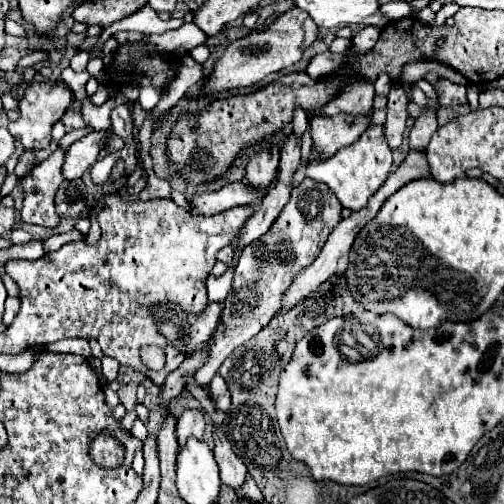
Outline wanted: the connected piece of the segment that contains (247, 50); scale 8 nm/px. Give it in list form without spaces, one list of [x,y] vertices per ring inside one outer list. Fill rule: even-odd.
[[[292,8],[286,14],[282,14],[280,18],[276,18],[266,30],[252,32],[246,38],[230,44],[224,50],[222,58],[216,62],[216,66],[212,70],[212,78],[206,82],[204,94],[222,92],[222,90],[238,88],[238,86],[250,86],[272,72],[288,68],[302,58],[304,48],[308,48],[316,38],[318,38],[318,26],[314,26],[312,18],[306,12]]]

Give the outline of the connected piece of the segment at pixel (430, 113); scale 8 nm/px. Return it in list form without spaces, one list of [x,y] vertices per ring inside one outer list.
[[[426,108],[422,110],[422,114],[416,118],[416,124],[410,130],[410,150],[416,152],[424,152],[424,148],[428,146],[432,134],[436,132],[438,122],[436,122],[436,110],[434,108]]]

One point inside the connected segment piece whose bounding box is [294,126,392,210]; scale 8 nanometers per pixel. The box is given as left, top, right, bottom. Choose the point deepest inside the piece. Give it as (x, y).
(354, 173)

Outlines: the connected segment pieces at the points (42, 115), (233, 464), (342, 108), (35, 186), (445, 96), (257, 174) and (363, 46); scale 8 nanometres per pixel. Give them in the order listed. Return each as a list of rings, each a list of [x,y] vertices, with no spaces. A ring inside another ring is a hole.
[[[32,82],[26,88],[26,92],[20,100],[20,118],[16,122],[8,124],[10,134],[14,138],[18,138],[25,149],[41,150],[48,148],[51,142],[50,130],[52,130],[54,122],[58,122],[62,118],[70,100],[72,100],[72,94],[70,94],[66,84],[38,84],[38,82]]]
[[[214,426],[214,456],[216,456],[216,462],[220,466],[220,478],[222,478],[222,484],[238,490],[242,488],[242,484],[246,482],[246,476],[248,476],[248,470],[244,466],[244,462],[232,452],[232,446],[228,442],[228,438],[220,432],[218,426]]]
[[[352,82],[334,98],[328,102],[322,110],[318,110],[318,116],[336,116],[336,114],[348,114],[348,116],[368,116],[372,112],[372,100],[374,100],[374,86],[368,82]]]
[[[58,148],[24,178],[24,208],[20,212],[20,222],[40,224],[46,228],[54,228],[58,224],[60,218],[54,212],[54,194],[62,184],[62,162],[64,150]]]
[[[438,80],[436,92],[438,92],[440,106],[464,106],[464,104],[468,104],[466,86],[454,84],[450,80]]]
[[[278,148],[258,152],[246,166],[248,184],[250,186],[262,186],[262,188],[270,186],[276,178],[276,172],[278,172],[278,158],[280,158]]]
[[[364,26],[364,28],[360,28],[360,30],[354,34],[354,38],[352,38],[350,50],[354,48],[354,52],[358,50],[358,52],[362,54],[362,52],[374,48],[374,44],[376,44],[376,40],[378,40],[378,36],[380,36],[380,30],[382,30],[382,28],[378,28],[378,26]]]

